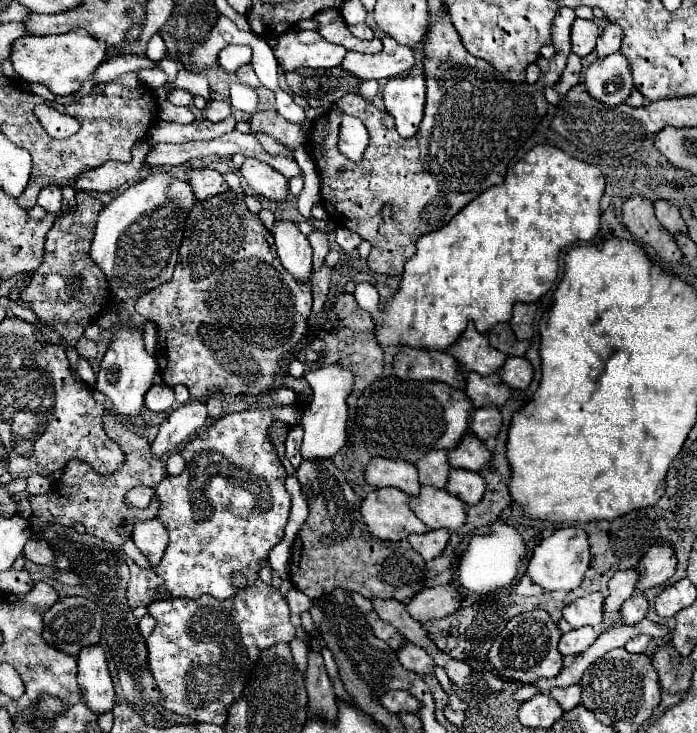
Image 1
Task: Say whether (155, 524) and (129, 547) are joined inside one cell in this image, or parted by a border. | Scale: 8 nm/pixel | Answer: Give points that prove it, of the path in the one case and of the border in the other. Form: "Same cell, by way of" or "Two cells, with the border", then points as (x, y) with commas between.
Two cells, with the border (132, 539), (133, 542), (137, 545), (137, 548), (139, 548), (139, 550), (141, 550), (142, 553), (144, 553), (146, 559), (149, 559), (150, 567)

